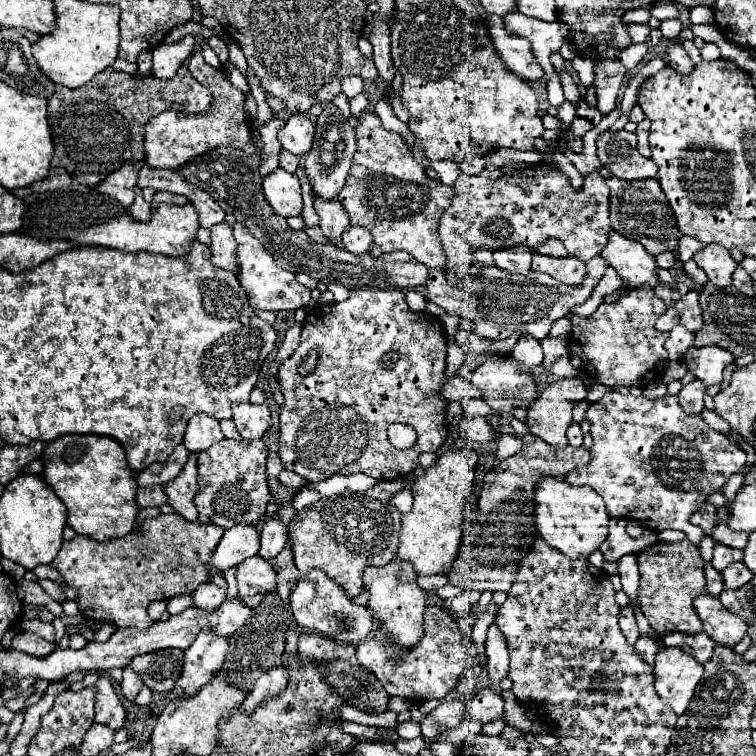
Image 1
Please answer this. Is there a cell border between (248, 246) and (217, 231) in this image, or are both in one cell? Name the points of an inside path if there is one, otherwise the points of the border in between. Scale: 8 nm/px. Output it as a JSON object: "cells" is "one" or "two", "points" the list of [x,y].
{"cells":"two","points":[[232,228],[235,240],[238,244],[238,275]]}

